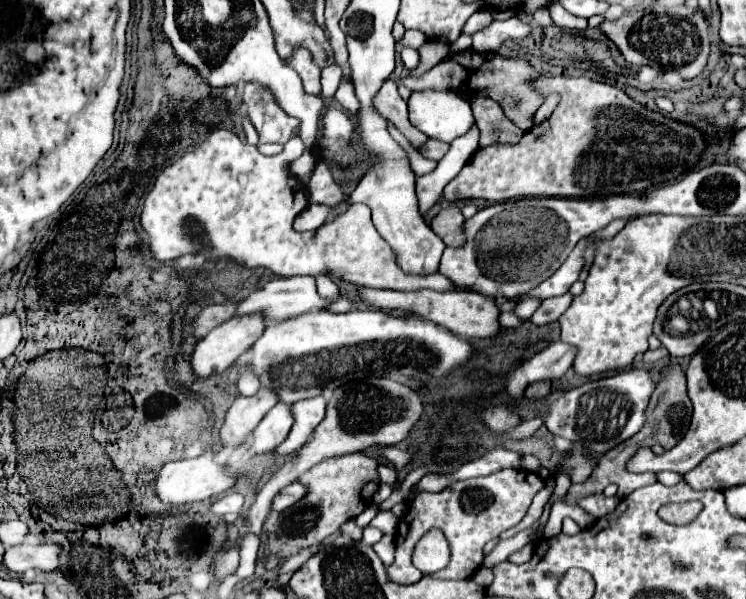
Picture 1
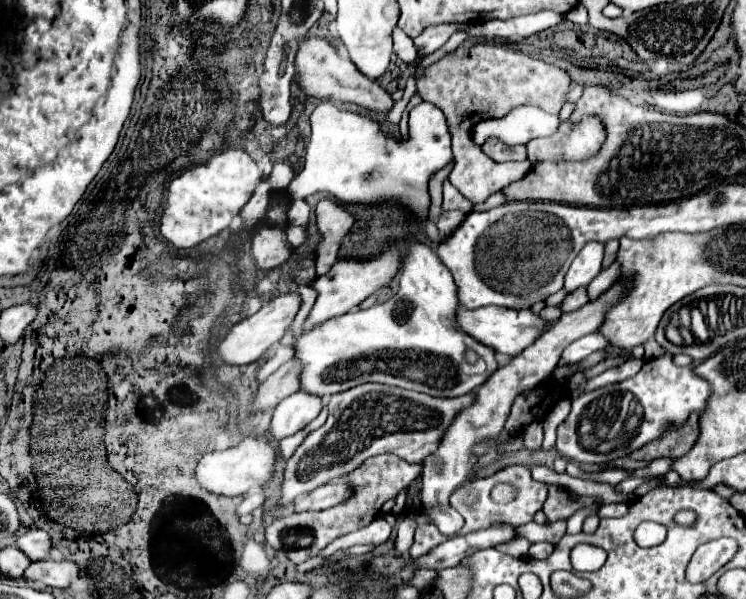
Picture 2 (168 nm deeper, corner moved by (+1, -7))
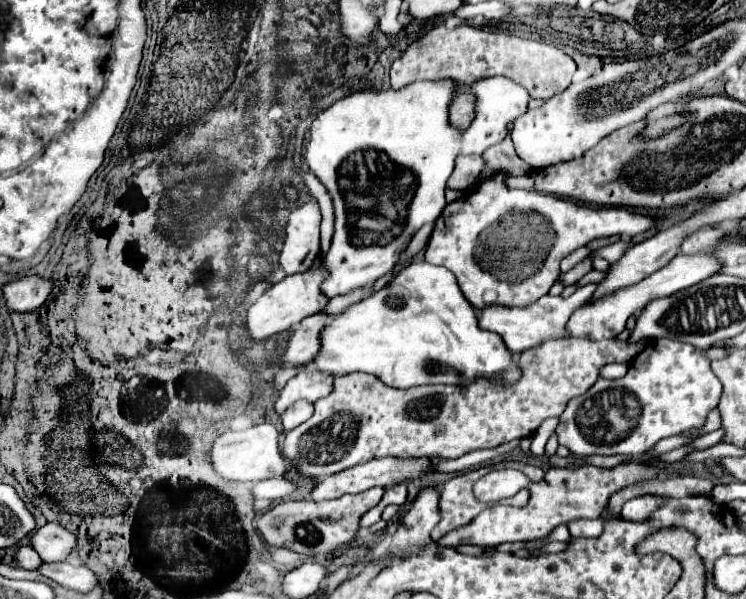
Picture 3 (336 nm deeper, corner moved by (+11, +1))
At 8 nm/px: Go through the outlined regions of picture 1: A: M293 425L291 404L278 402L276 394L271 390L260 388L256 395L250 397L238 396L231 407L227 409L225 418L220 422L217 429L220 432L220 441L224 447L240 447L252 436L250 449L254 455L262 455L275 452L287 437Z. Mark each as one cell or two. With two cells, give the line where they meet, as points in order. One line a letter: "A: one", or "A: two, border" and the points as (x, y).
A: two, border (278, 402), (263, 415), (251, 431), (251, 435)

